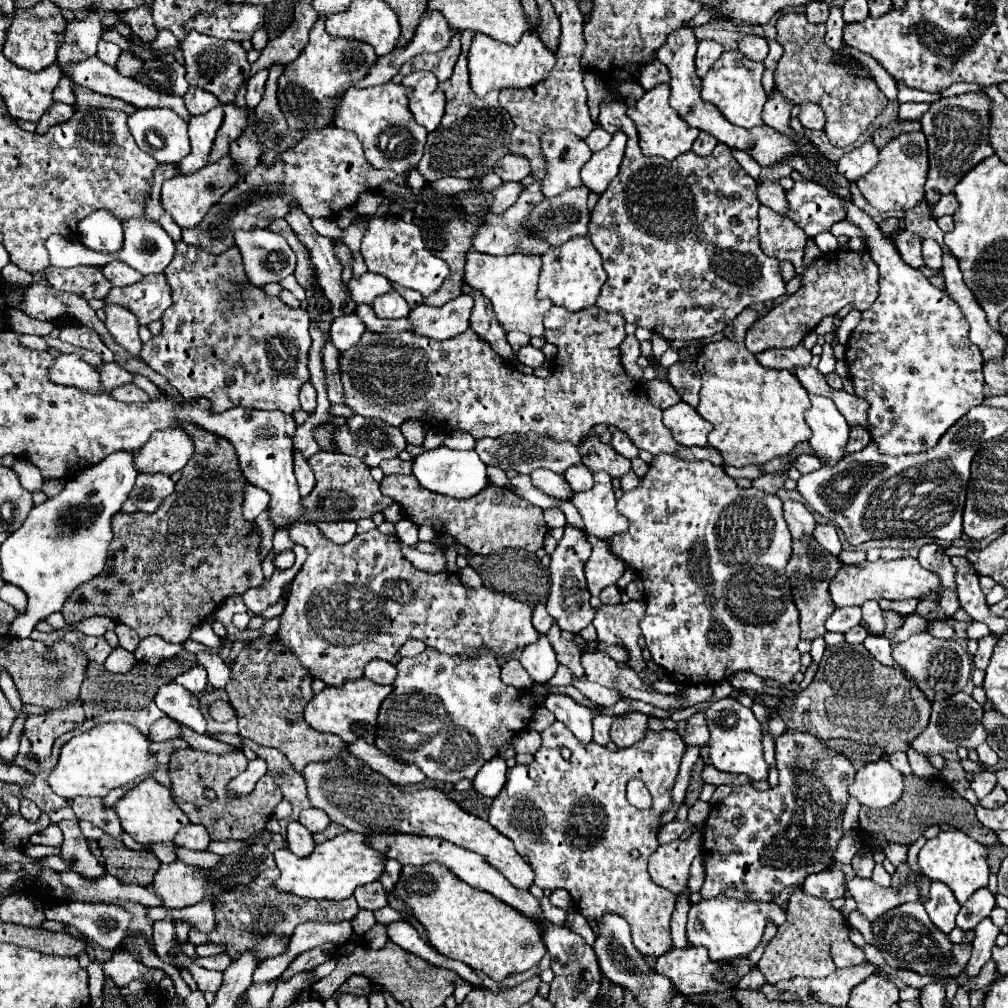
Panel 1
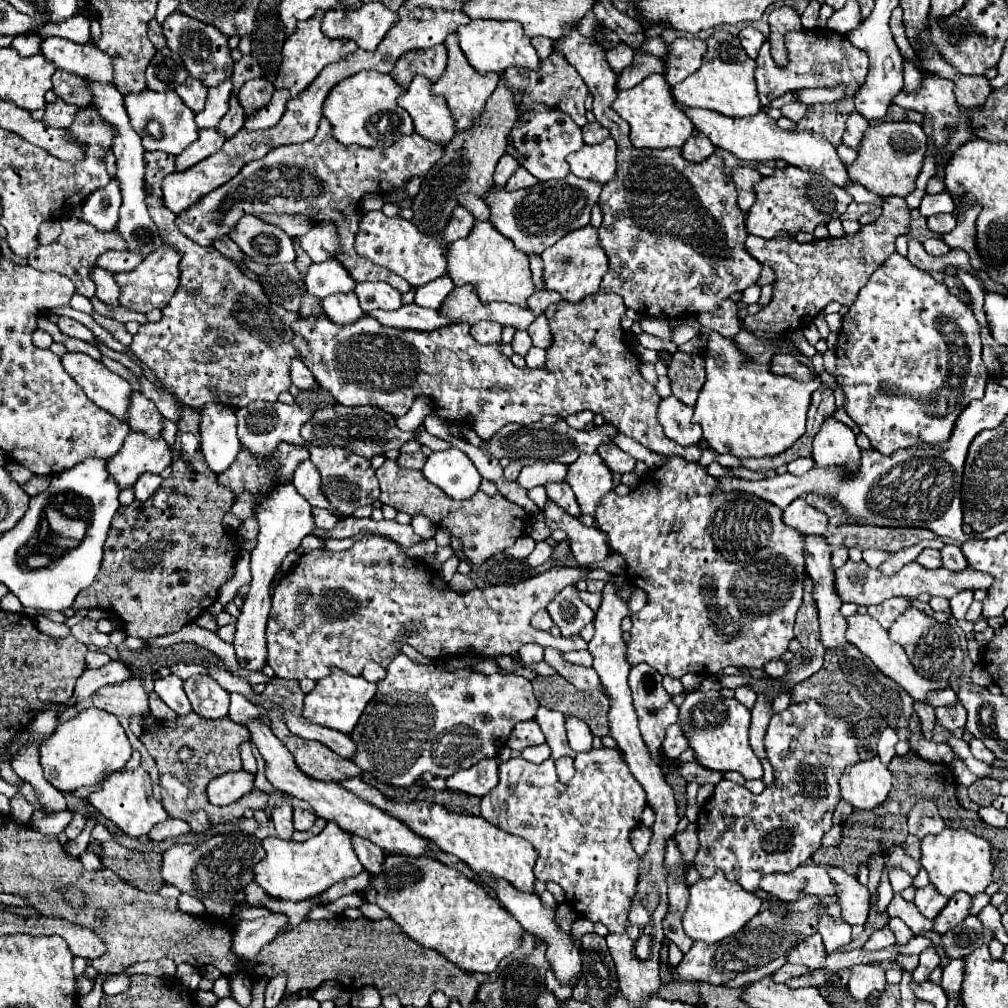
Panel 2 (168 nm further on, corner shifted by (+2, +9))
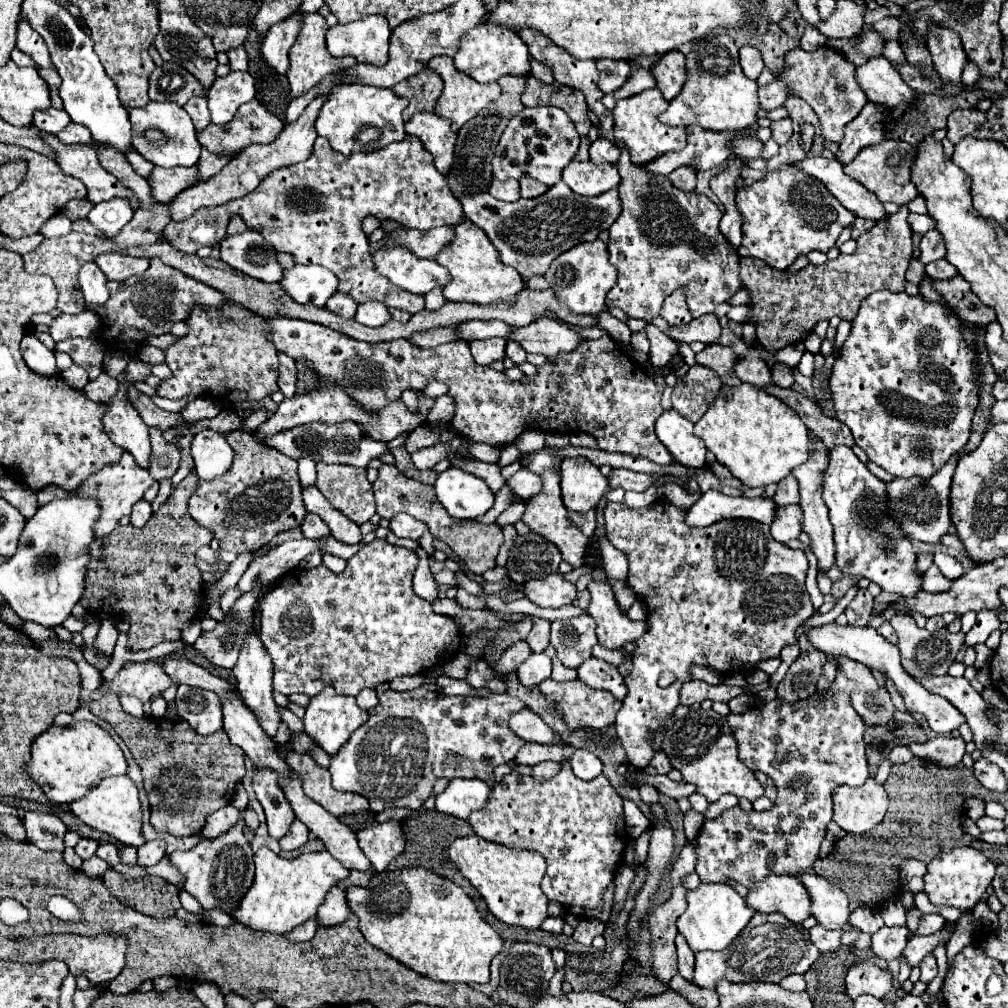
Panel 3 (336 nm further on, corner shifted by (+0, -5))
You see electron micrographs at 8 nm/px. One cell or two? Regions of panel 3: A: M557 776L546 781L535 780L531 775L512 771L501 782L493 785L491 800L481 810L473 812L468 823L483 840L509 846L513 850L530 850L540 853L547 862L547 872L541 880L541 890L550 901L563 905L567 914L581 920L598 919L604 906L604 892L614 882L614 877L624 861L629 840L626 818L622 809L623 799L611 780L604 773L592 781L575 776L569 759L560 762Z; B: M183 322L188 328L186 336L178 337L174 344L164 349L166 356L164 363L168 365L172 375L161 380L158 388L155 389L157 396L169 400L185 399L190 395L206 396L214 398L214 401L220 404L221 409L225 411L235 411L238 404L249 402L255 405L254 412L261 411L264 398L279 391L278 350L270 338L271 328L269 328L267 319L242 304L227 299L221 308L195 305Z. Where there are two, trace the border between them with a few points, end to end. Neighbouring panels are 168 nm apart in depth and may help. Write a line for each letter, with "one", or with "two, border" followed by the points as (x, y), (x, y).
A: one
B: one

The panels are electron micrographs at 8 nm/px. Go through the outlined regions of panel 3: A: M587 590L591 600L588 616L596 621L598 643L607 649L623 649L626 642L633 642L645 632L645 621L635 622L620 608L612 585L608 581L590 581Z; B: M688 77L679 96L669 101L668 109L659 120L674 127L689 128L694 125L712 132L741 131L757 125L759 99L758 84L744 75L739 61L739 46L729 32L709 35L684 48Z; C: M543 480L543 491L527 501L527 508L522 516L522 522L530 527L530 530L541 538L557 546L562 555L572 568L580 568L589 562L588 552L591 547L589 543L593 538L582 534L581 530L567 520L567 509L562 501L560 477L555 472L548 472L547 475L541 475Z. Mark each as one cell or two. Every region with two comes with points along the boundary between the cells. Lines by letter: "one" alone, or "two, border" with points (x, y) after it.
A: one
B: one
C: one

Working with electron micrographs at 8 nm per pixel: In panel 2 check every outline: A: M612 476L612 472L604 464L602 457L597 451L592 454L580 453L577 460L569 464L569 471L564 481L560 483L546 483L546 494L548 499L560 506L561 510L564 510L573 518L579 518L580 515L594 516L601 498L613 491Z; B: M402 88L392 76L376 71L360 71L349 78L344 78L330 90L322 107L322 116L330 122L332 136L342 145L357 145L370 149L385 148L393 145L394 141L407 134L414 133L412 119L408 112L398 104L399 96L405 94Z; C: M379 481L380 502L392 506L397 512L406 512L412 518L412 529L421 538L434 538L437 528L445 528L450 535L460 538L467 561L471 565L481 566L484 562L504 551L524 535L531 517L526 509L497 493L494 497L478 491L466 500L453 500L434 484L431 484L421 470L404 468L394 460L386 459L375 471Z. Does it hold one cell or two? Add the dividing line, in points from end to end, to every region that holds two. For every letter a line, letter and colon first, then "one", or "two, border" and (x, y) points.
A: two, border (564, 481), (568, 484), (577, 501), (581, 514)
B: one
C: two, border (411, 517), (415, 513), (423, 513), (437, 527)

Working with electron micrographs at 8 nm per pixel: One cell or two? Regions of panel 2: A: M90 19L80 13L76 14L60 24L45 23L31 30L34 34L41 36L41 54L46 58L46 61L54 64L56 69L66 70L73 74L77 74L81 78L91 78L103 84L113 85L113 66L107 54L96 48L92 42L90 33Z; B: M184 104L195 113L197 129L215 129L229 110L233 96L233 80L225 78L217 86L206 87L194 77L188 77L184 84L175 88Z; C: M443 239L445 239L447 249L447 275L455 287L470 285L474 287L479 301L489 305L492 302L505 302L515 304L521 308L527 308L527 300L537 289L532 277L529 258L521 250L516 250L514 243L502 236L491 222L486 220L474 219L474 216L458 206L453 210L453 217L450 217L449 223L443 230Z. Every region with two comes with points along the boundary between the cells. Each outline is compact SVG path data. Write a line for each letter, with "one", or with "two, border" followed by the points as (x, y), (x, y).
A: two, border (43, 38), (58, 35), (77, 43), (91, 42)
B: two, border (208, 87), (204, 107), (195, 113)
C: two, border (475, 219), (469, 232), (464, 237), (451, 241), (448, 244)

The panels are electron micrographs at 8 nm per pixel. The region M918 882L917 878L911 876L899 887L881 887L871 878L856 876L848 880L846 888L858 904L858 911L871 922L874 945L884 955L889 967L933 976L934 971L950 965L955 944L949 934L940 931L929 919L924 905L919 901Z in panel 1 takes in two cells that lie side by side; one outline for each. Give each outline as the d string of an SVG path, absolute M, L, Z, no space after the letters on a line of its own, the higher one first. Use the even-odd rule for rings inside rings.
M911 876L899 887L881 887L873 879L854 877L848 880L846 888L858 904L861 912L869 922L879 919L886 911L907 902L916 902L920 899L918 879Z
M920 901L898 905L871 924L874 945L884 955L883 958L889 967L910 969L920 975L933 976L934 971L940 971L952 961L952 949L955 944L950 940L949 934L933 925Z

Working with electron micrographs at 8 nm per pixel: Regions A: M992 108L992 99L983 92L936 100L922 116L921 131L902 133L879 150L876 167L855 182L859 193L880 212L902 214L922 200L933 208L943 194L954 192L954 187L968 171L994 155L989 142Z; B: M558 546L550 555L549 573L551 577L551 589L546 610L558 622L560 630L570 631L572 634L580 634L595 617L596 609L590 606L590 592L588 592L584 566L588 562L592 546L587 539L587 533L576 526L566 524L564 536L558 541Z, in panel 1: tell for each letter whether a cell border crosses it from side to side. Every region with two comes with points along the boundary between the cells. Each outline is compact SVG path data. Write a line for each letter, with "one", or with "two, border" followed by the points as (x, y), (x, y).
A: two, border (922, 130), (926, 140), (928, 160), (924, 184), (925, 199)
B: one

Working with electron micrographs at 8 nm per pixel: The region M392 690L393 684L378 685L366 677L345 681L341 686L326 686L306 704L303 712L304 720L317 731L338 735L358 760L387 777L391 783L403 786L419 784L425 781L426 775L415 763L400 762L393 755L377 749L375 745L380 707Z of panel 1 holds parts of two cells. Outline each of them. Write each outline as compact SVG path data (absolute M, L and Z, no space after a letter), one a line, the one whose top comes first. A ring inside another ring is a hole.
M366 677L345 681L341 686L326 686L306 704L304 720L317 731L338 735L346 744L354 743L358 739L375 744L380 707L392 690L393 684L378 685Z
M364 739L347 744L347 748L358 760L364 762L365 766L381 773L393 784L406 786L419 784L426 779L424 772L415 763L400 762L393 755L377 749L375 744L366 743Z

